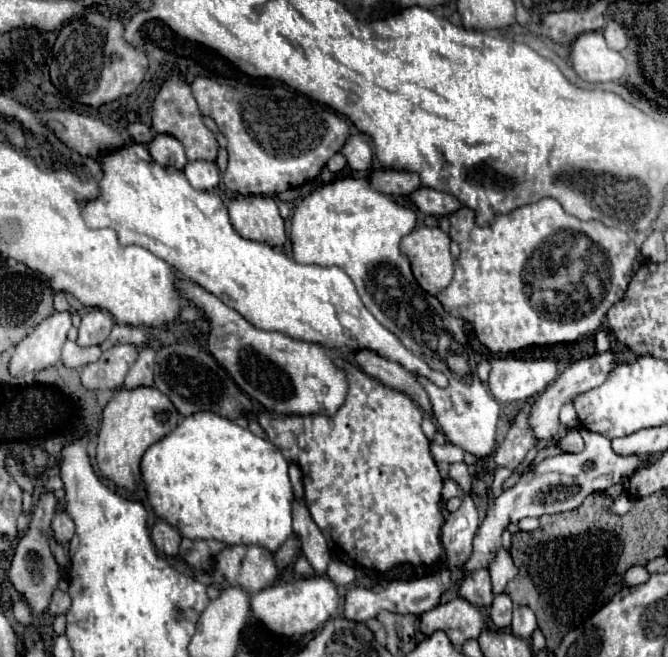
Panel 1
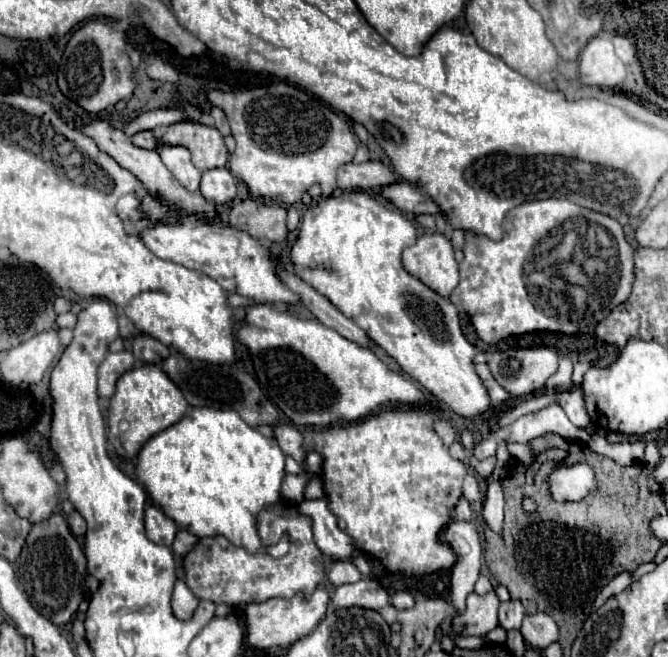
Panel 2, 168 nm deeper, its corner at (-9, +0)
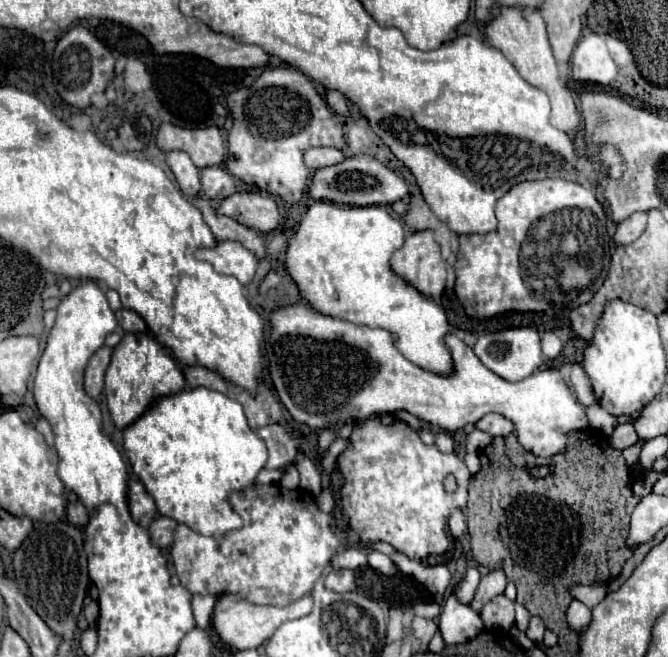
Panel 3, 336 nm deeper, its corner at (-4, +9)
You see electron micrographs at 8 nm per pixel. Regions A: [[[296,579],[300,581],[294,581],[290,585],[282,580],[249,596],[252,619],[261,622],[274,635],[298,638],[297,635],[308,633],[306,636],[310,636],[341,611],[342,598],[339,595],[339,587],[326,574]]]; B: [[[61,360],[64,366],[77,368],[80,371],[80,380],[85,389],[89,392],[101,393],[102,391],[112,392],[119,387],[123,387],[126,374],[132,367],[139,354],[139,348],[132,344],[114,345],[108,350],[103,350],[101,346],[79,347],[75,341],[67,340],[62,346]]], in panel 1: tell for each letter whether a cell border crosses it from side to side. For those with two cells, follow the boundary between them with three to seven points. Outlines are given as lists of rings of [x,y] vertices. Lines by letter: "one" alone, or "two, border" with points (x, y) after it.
A: one
B: two, border (103, 350), (95, 360), (84, 364), (79, 370)

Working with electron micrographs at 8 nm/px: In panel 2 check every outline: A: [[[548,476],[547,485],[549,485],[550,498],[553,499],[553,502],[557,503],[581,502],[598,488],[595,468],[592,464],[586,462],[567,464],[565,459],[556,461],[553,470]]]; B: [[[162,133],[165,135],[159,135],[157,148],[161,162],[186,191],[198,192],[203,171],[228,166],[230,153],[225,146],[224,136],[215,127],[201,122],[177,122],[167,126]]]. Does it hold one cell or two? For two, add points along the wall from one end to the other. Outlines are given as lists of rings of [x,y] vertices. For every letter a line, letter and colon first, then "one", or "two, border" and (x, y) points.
A: one
B: two, border (159, 143), (181, 144), (185, 146), (190, 152), (193, 164), (201, 172)

